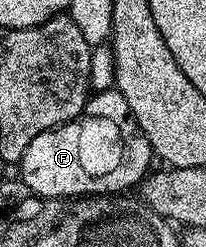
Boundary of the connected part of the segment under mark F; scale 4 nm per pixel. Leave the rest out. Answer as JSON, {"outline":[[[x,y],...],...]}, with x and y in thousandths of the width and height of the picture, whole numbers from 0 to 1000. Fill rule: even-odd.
{"outline":[[[539,352],[461,372],[383,474],[175,547],[136,579],[136,611],[117,611],[97,656],[97,729],[209,806],[573,789],[646,769],[733,696],[728,652],[718,563],[650,494],[602,385]]]}

